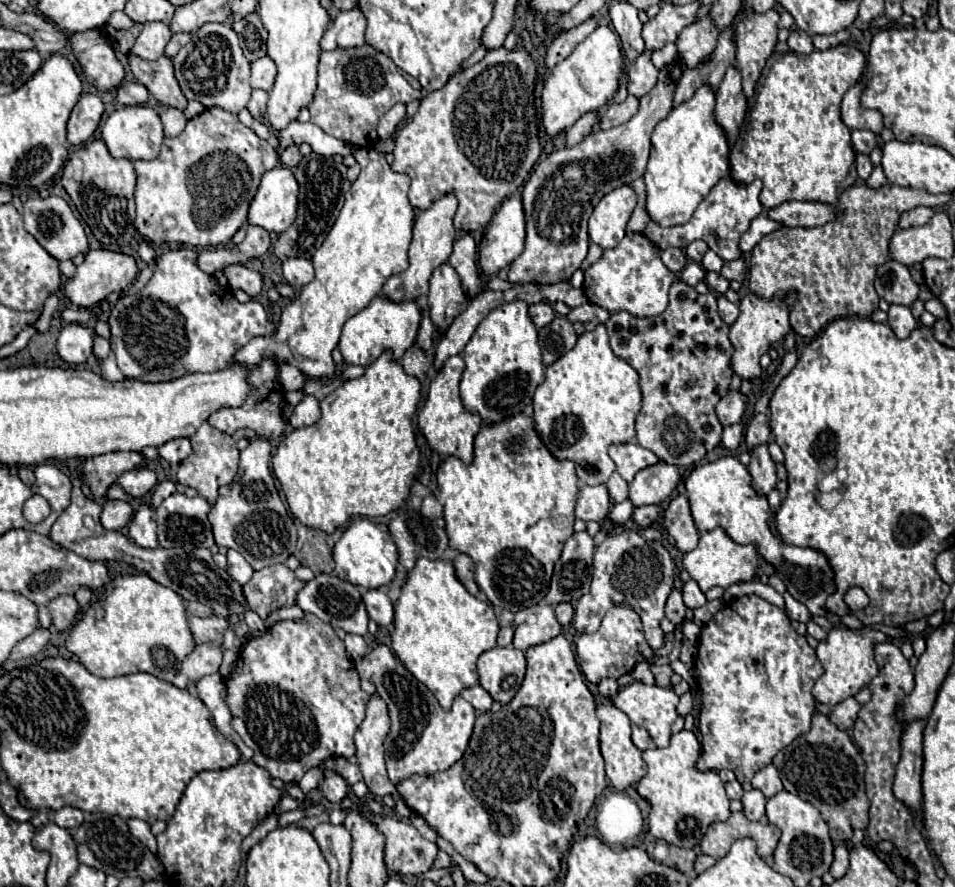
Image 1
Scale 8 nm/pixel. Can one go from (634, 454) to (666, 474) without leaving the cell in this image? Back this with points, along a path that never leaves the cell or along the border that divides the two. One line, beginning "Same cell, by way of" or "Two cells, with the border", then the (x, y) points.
Two cells, with the border (629, 484), (635, 478), (635, 475), (639, 473), (639, 471), (647, 469), (647, 467), (652, 467), (653, 465), (656, 465), (660, 460)

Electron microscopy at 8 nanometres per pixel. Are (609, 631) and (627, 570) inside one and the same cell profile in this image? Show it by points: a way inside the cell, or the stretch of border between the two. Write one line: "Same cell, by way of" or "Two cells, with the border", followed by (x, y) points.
Two cells, with the border (590, 634), (595, 634), (599, 630), (602, 618), (614, 606), (626, 604), (626, 606), (631, 607), (636, 612)

